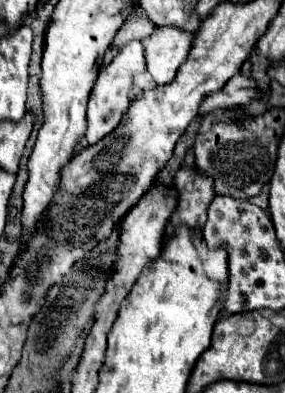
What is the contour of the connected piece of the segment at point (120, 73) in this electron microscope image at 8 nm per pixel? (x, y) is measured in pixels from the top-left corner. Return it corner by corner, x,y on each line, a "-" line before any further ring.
130,41
126,47
122,47
118,51
118,55
114,57
114,61
108,67
100,69
98,81
90,93
90,101
88,101
88,131
86,131
86,139
88,143
98,143
102,137
106,137
108,133
112,133
118,123
122,121
124,113
130,107
130,91
134,87
132,77
138,73
146,71
146,57
144,57
144,49
142,49
142,41

